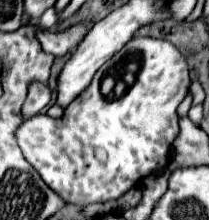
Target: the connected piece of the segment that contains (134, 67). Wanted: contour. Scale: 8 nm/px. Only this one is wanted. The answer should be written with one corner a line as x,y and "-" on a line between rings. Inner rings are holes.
132,37
122,47
122,51
118,51
96,71
88,89
80,93
72,101
72,105
66,107
64,117
54,119
48,115
36,115
18,127
16,139
26,161
66,203
104,203
110,199
118,199
128,189
140,185
140,179
168,165
172,141
180,133
176,109
184,101
188,91
190,75
186,59
170,41

